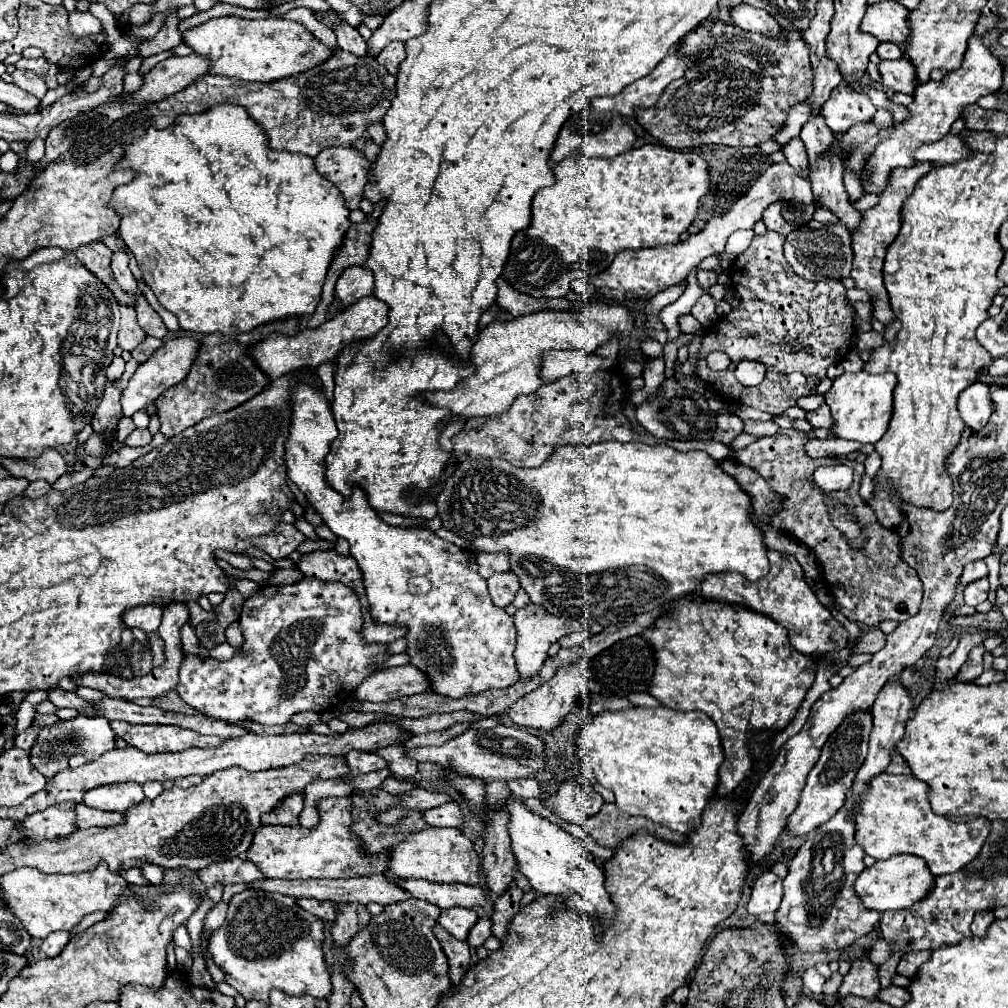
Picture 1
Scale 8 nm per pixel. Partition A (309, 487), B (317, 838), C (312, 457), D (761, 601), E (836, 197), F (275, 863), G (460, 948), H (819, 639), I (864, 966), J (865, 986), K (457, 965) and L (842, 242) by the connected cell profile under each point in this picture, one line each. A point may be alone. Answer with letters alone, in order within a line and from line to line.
A C
B F
D H
E
G K
I J
L

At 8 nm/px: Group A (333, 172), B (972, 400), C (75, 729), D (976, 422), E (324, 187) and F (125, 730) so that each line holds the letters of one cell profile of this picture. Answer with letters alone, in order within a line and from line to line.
A
B D
C
E
F

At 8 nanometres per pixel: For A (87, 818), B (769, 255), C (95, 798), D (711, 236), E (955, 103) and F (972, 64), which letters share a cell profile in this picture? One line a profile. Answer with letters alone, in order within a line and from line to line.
A
B
C
D
E F

